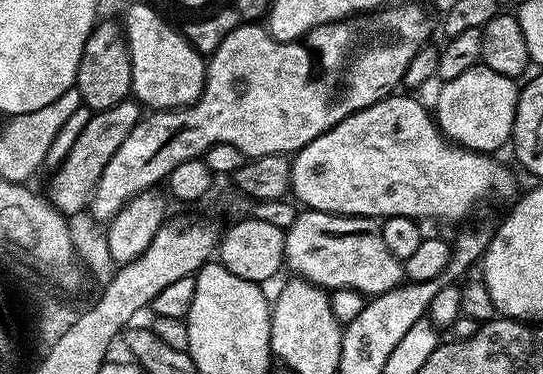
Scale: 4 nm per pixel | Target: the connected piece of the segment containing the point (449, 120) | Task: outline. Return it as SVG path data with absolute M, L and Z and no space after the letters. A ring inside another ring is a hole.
M480 62L458 78L446 81L442 87L435 100L433 116L439 131L448 141L469 148L472 152L488 154L498 153L498 148L510 141L520 89L512 77L497 74L497 70L489 70Z

